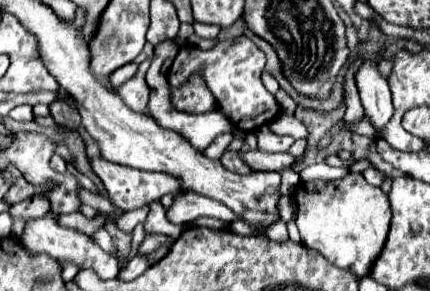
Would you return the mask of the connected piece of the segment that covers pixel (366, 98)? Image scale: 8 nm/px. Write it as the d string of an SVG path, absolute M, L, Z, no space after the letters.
M363 61L363 65L355 73L357 89L361 95L361 103L365 107L365 115L371 119L377 135L381 137L379 129L391 119L393 105L391 105L391 91L387 79L379 73L373 61Z

